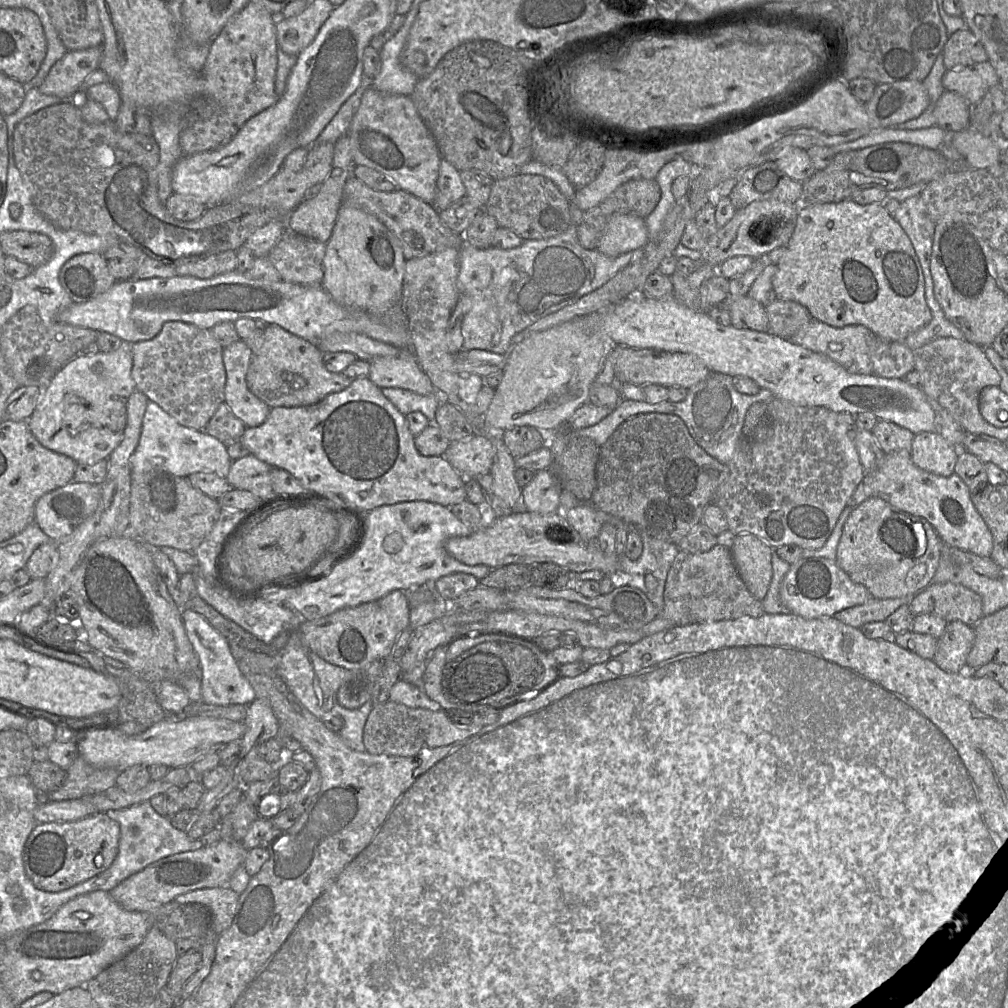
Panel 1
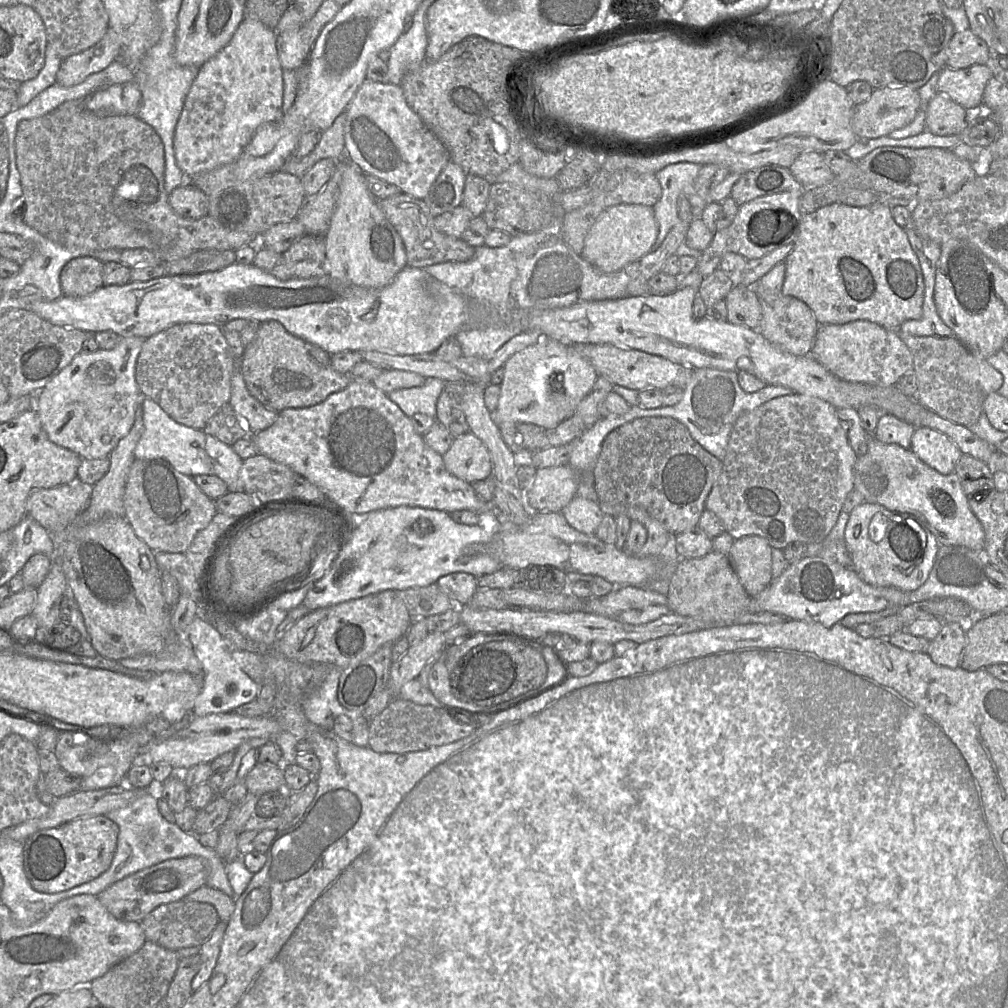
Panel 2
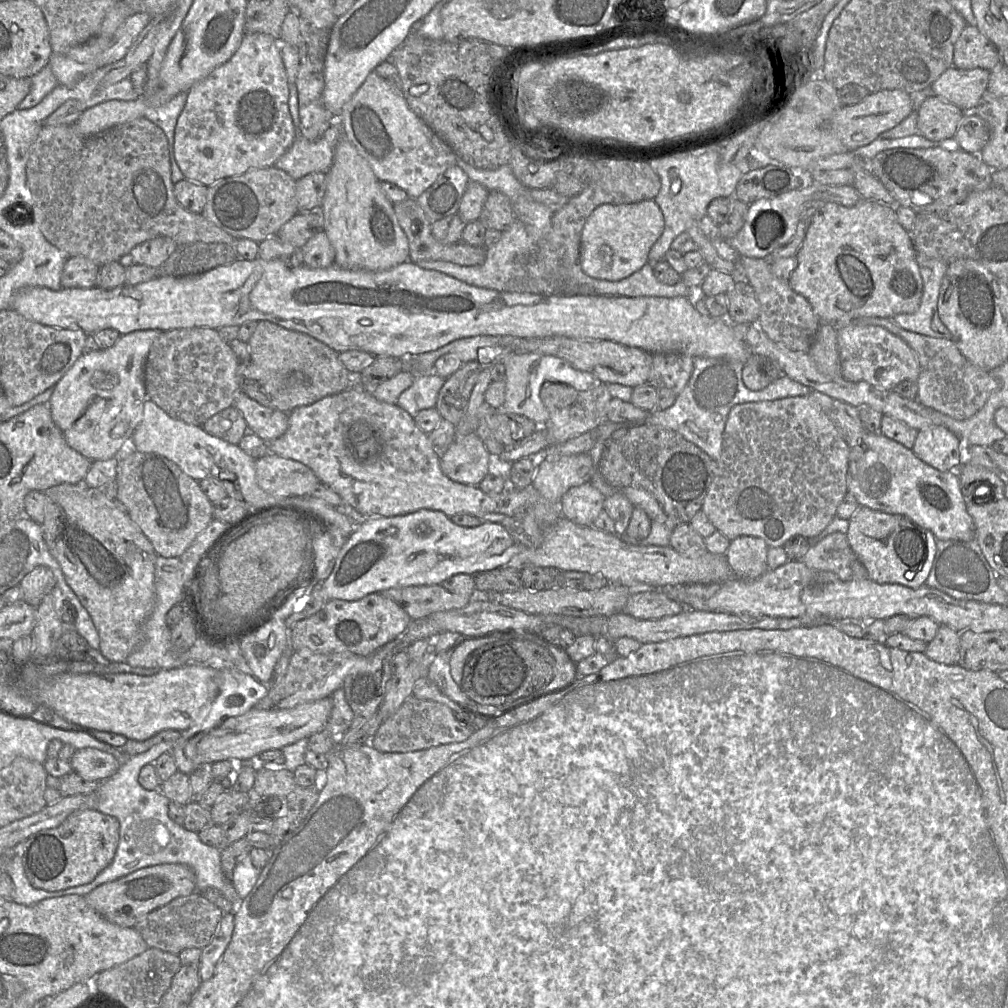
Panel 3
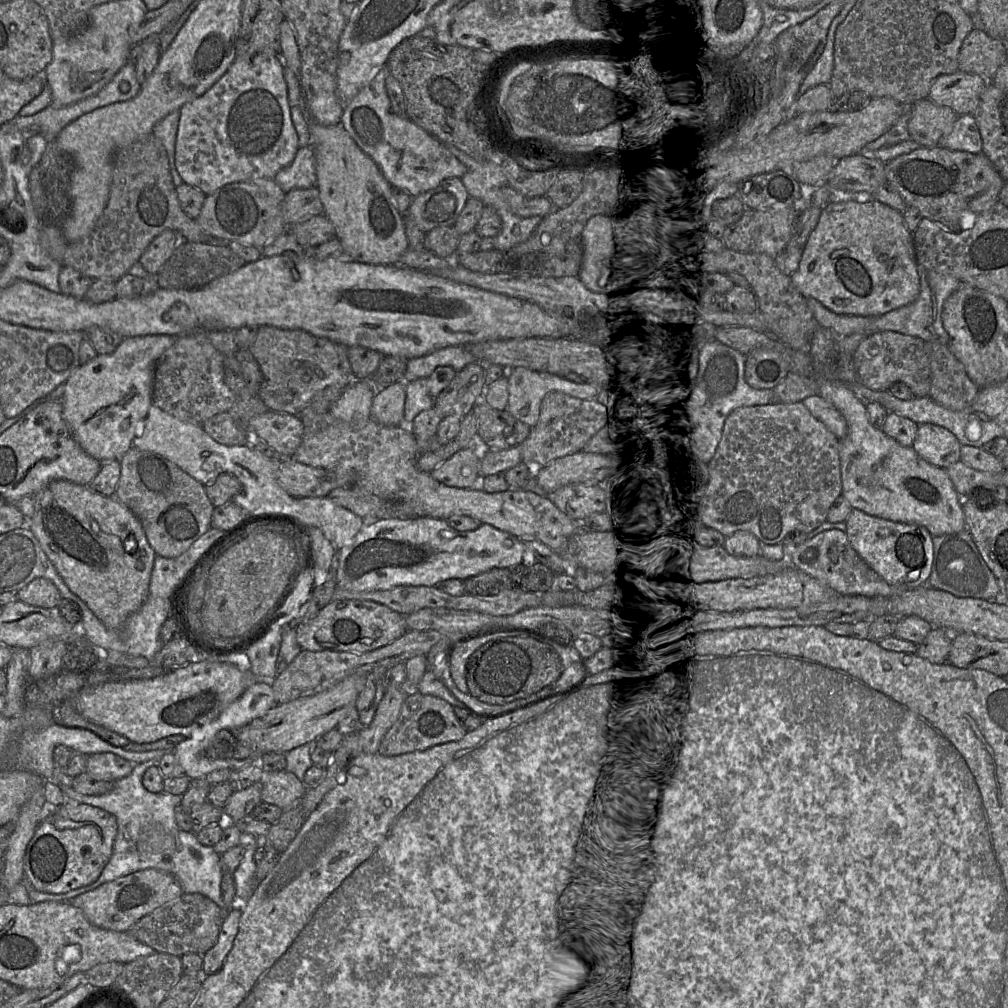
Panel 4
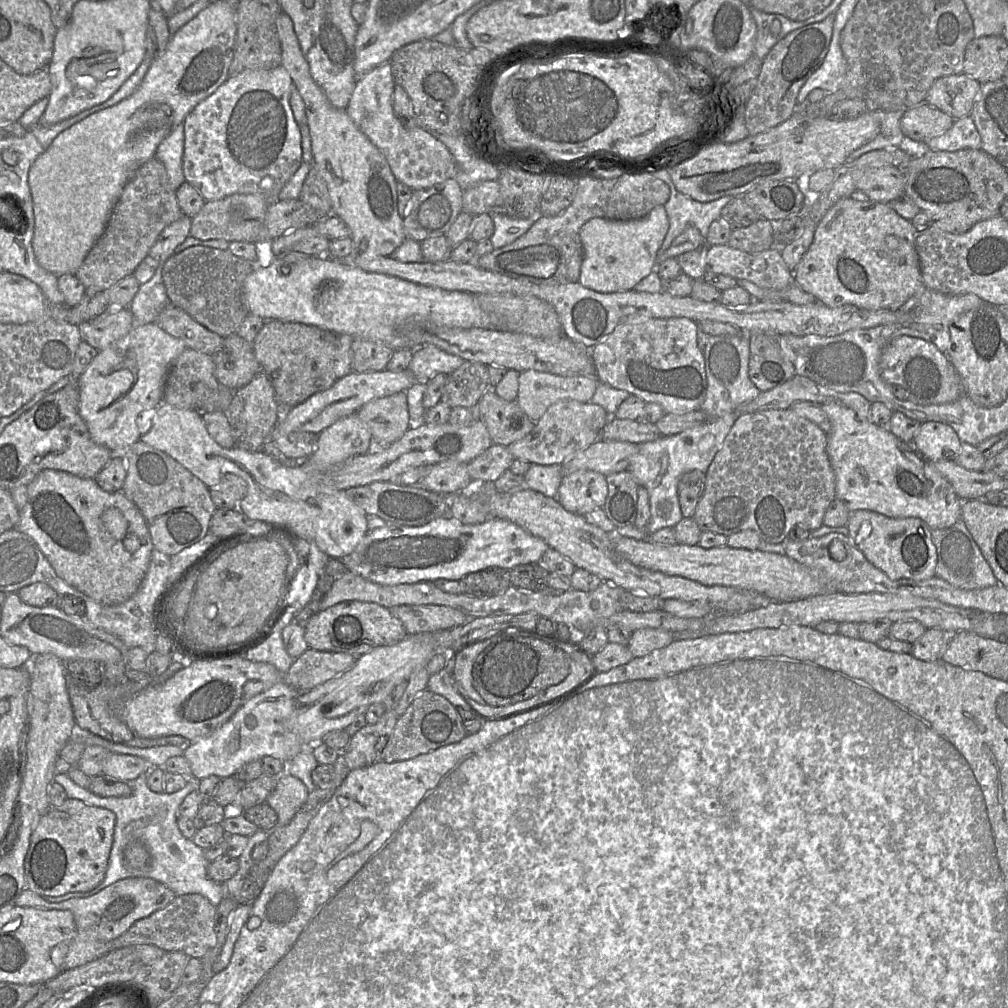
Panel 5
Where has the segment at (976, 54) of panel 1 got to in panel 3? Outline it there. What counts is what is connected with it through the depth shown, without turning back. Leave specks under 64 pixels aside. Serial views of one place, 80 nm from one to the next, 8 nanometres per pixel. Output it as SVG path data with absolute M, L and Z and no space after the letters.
M967 25L954 44L953 67L963 70L982 68L991 71L999 64L993 43L977 27Z

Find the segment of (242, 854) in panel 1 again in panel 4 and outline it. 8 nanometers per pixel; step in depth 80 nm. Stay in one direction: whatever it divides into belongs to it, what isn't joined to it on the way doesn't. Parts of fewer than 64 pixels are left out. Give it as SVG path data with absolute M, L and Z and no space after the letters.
M148 868L106 882L77 897L61 901L81 909L89 922L97 927L125 932L142 917L182 894L183 890L173 875Z

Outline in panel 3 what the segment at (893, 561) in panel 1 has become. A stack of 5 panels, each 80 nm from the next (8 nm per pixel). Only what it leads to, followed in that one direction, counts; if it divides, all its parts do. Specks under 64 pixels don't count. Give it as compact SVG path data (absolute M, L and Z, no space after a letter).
M859 506L848 519L845 535L852 551L865 567L868 579L878 584L899 584L909 588L918 588L925 584L936 554L937 543L929 530L905 516Z

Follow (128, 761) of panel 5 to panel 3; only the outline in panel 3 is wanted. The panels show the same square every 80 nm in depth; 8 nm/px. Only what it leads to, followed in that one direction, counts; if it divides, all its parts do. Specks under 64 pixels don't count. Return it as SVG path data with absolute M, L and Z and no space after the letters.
M96 748L76 750L70 759L74 772L91 781L105 781L121 767L121 762L112 754Z

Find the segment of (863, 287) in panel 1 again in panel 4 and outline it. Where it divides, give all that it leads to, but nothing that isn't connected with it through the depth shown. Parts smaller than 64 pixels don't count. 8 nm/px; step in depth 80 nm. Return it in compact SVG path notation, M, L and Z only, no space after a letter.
M871 197L828 203L802 249L799 266L790 275L805 298L814 298L838 315L878 317L914 302L920 293L920 276L913 243L903 215Z

